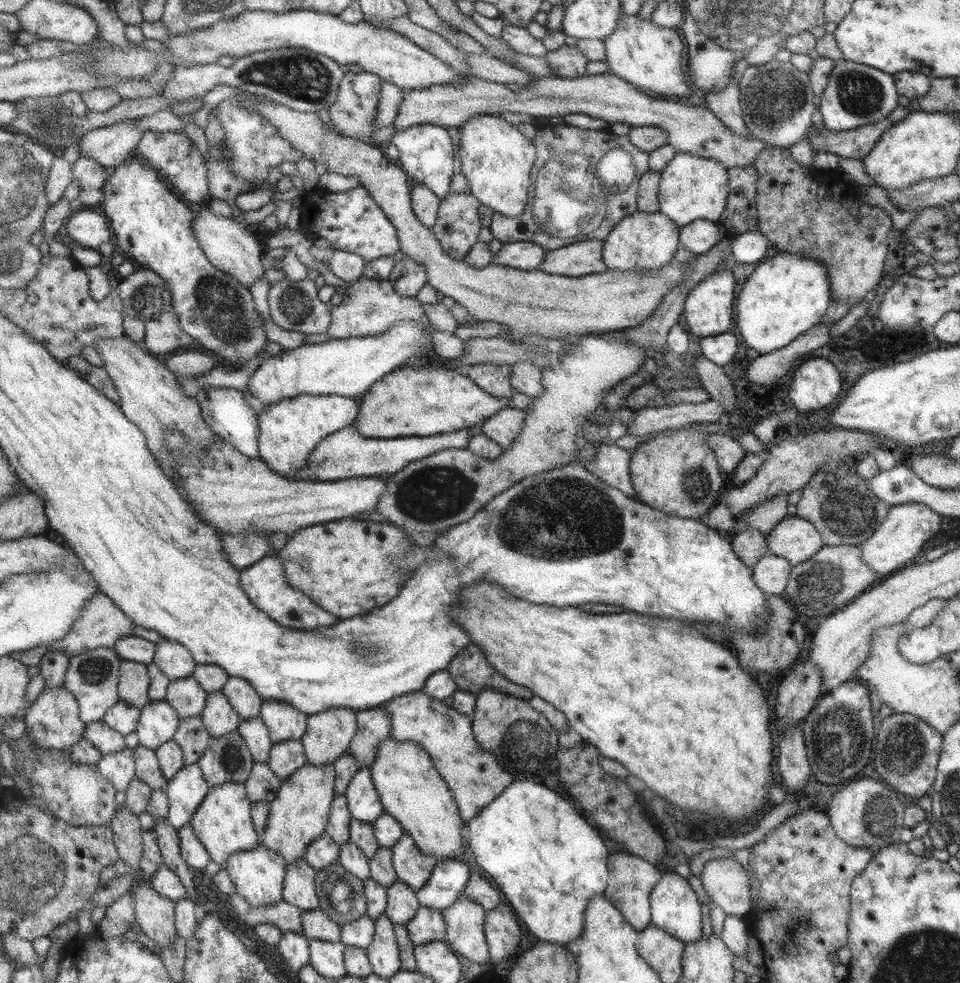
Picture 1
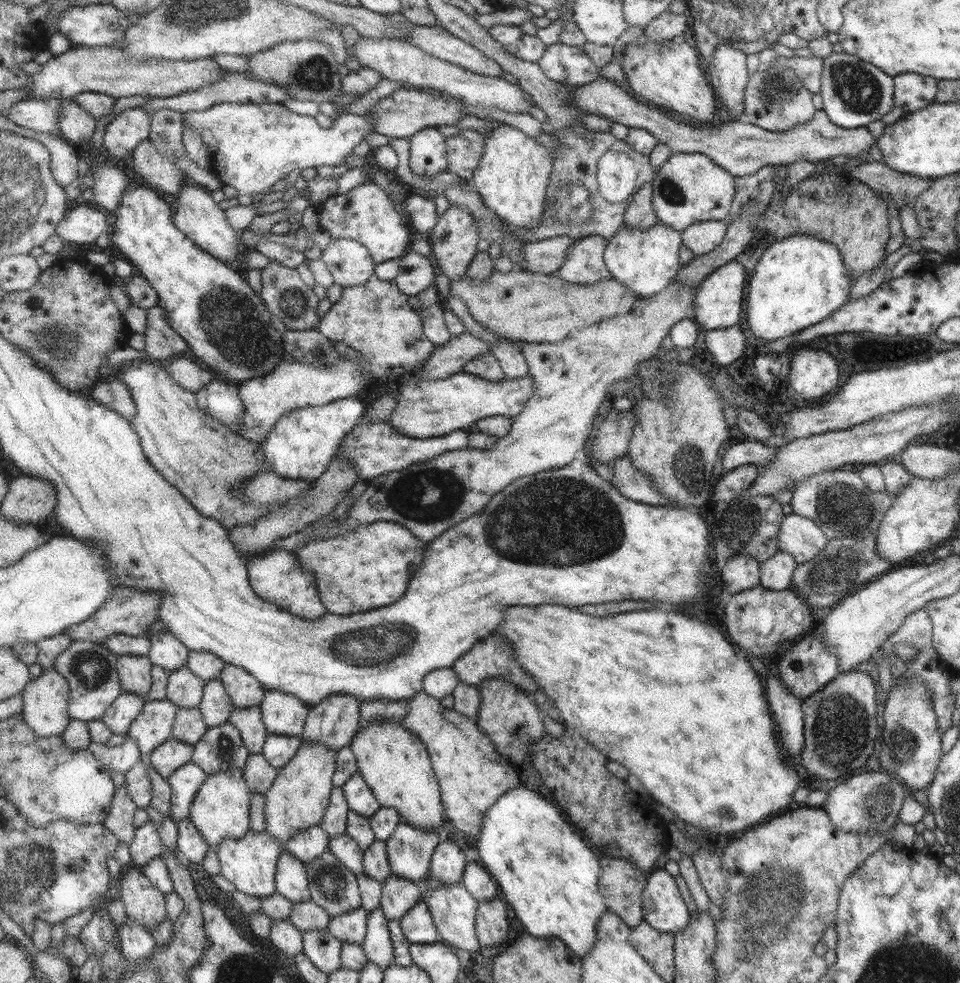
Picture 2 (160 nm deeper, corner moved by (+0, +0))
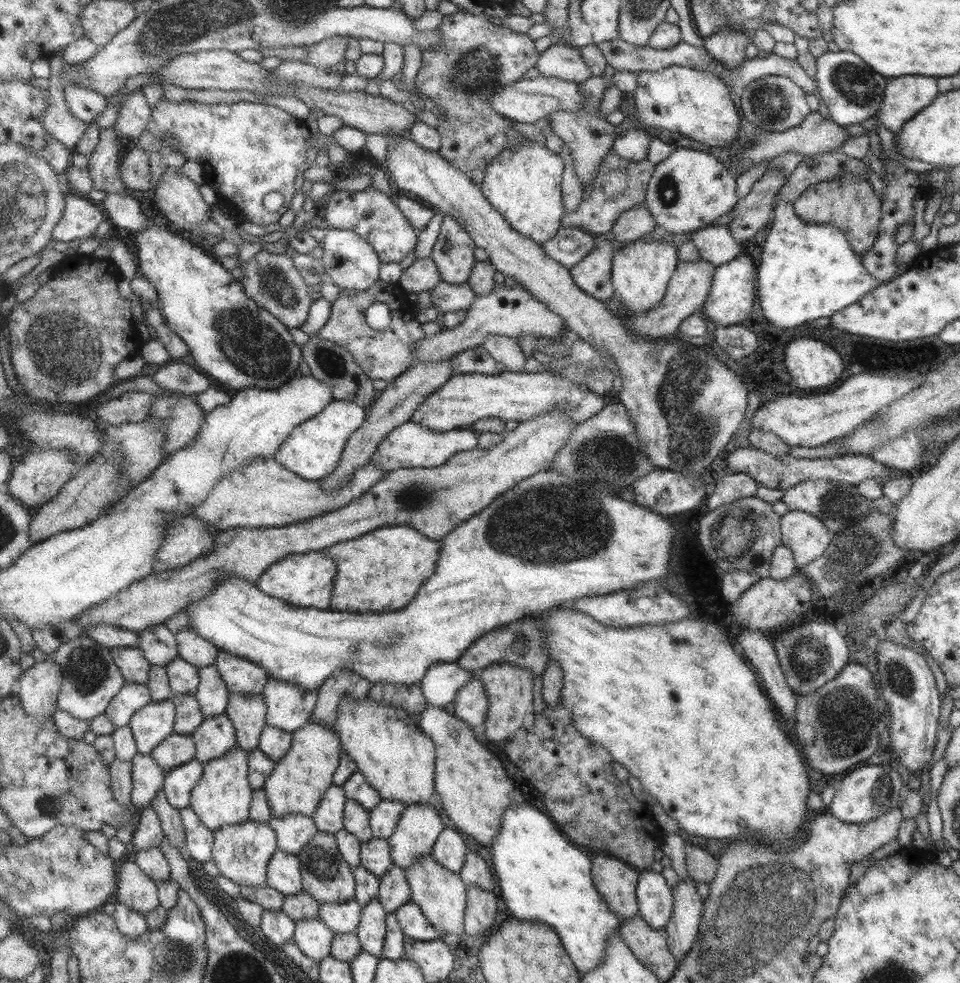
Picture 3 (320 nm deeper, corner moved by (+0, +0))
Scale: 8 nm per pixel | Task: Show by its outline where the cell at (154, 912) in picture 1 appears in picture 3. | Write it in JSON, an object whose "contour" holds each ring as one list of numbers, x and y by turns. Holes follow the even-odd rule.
{"contour":[[135,861,120,866,116,894,117,902,137,909,145,916,161,905,158,883,147,876]]}

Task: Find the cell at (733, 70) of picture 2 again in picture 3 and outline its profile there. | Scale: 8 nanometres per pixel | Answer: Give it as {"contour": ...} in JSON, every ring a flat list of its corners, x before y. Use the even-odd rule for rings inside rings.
{"contour":[[723,27,715,29,711,36,703,39,702,46,711,58,728,69,734,69,745,60,746,44,749,42,747,33,735,27]]}

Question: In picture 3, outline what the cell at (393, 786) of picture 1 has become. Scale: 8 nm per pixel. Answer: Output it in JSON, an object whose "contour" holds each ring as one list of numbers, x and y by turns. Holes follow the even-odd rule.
{"contour":[[351,695,341,698,339,703,337,729,346,751,358,765,358,771,365,775,367,782,381,794,383,800,399,800,406,806,433,804,436,793,436,746,419,726,420,716,410,713,406,708,383,704,367,696,356,699]]}

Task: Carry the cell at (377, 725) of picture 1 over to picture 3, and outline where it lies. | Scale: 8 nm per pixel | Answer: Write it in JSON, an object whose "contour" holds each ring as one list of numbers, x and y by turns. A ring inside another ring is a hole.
{"contour":[[381,681,374,684,368,696,378,703,406,708,416,716,421,716,428,707,428,700,424,695,422,683,409,686]]}

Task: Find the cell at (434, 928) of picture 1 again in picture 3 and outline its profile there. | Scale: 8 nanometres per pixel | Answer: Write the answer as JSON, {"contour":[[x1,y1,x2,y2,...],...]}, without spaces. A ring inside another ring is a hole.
{"contour":[[411,902,396,910,397,918,401,923,405,935,409,935,418,941,430,941,439,939,442,933,424,915,422,908]]}

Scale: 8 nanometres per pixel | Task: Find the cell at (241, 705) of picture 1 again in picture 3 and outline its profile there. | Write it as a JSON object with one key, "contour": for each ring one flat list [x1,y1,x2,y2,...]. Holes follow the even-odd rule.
{"contour":[[220,651,214,663,231,693,261,694,271,679,266,668,232,652]]}

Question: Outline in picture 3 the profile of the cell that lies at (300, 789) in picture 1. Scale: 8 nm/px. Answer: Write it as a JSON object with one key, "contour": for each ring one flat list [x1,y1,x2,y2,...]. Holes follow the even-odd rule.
{"contour":[[311,720,293,733,293,737,289,754,277,763,264,790,275,817,281,818,291,813,313,817,327,790,334,785,335,774,342,760,343,744,337,728]]}

